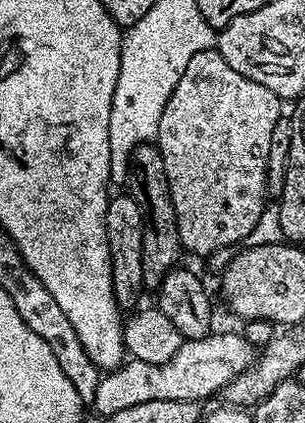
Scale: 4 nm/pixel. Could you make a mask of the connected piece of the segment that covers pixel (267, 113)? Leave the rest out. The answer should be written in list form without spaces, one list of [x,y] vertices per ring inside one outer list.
[[[217,50],[196,54],[196,58],[188,62],[184,74],[180,74],[180,82],[176,82],[176,90],[172,90],[168,106],[164,106],[164,114],[160,114],[156,143],[168,174],[180,242],[187,253],[210,256],[229,244],[241,245],[252,234],[258,219],[262,217],[262,199],[266,200],[268,196],[268,150],[272,130],[277,120],[284,116],[282,106],[283,101],[272,90],[238,74]]]

